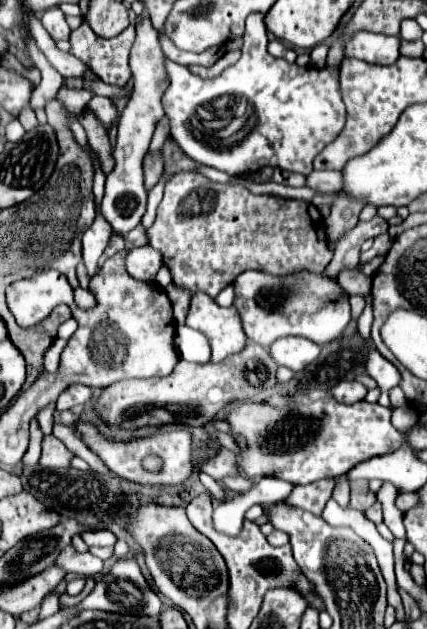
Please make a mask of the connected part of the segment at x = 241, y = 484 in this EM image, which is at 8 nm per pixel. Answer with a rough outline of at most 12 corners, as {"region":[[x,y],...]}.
{"region":[[227,477],[223,487],[229,491],[245,493],[255,481],[247,477]]}

